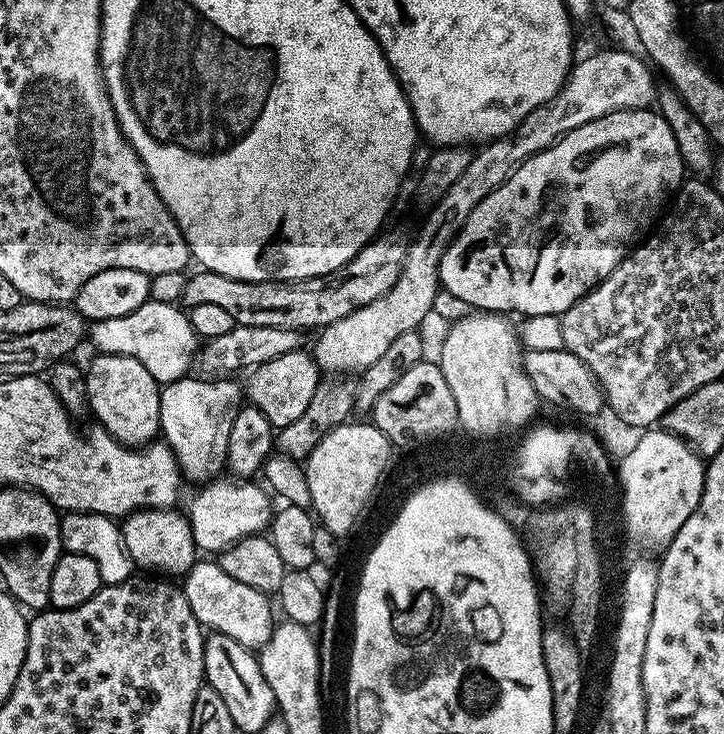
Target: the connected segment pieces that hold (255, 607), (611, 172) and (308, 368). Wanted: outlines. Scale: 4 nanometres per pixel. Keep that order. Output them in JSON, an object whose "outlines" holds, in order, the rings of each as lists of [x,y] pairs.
{"outlines":[[[[204,558],[195,563],[182,580],[182,587],[184,589],[184,593],[186,594],[186,602],[190,602],[190,610],[194,610],[194,618],[205,629],[211,630],[212,632],[221,632],[222,634],[226,634],[226,638],[234,638],[234,642],[238,642],[243,648],[247,648],[249,650],[259,650],[263,648],[265,642],[267,642],[267,640],[272,637],[272,630],[274,627],[274,619],[272,620],[272,608],[274,612],[274,604],[273,601],[272,604],[270,601],[268,601],[271,600],[269,593],[254,590],[254,586],[246,586],[246,582],[238,582],[238,578],[230,578],[230,574],[226,574],[226,570],[222,570],[219,566],[219,563],[212,561],[211,564],[211,562],[208,560],[211,559]]],[[[634,108],[630,112],[605,114],[602,118],[586,122],[586,126],[578,126],[574,130],[570,130],[557,144],[551,144],[546,150],[534,154],[528,160],[523,160],[512,171],[512,177],[484,199],[478,212],[480,224],[472,222],[461,228],[442,254],[439,267],[440,288],[449,291],[457,298],[462,298],[463,302],[468,302],[475,310],[482,312],[497,314],[521,312],[520,316],[524,318],[534,315],[555,316],[564,312],[570,306],[574,306],[576,300],[581,300],[590,289],[601,284],[627,258],[637,241],[649,235],[650,229],[657,223],[670,193],[679,189],[685,179],[686,169],[682,162],[682,154],[678,154],[678,142],[674,142],[674,134],[670,134],[670,126],[660,117],[659,111]]],[[[304,350],[282,354],[273,360],[266,361],[251,369],[248,382],[246,381],[246,400],[253,404],[272,423],[273,429],[279,430],[290,426],[290,422],[298,417],[310,406],[310,398],[314,398],[314,390],[320,385],[322,373],[320,367],[311,355]]]]}

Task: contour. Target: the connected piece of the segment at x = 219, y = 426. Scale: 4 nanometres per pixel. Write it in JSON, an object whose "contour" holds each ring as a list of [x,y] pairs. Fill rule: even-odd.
{"contour":[[[230,376],[195,377],[176,379],[161,387],[159,422],[163,441],[175,454],[181,475],[193,484],[205,484],[225,469],[231,427],[244,405],[244,388]]]}

